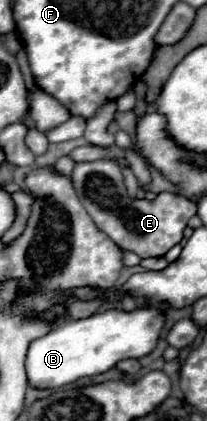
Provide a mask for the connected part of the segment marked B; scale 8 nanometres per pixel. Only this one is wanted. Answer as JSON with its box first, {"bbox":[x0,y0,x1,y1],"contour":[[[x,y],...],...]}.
{"bbox":[27,305,165,389],"contour":[[[153,305],[133,311],[107,309],[79,321],[59,321],[59,325],[41,339],[35,339],[27,353],[27,377],[35,389],[57,389],[83,377],[101,375],[123,359],[141,359],[149,355],[165,327],[165,313]]]}

